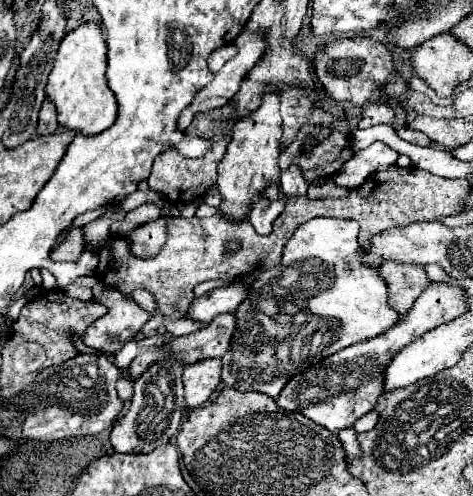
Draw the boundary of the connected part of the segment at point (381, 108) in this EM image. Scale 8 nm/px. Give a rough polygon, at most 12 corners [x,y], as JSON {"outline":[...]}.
{"outline":[[387,102],[363,108],[359,128],[391,124],[393,108]]}

